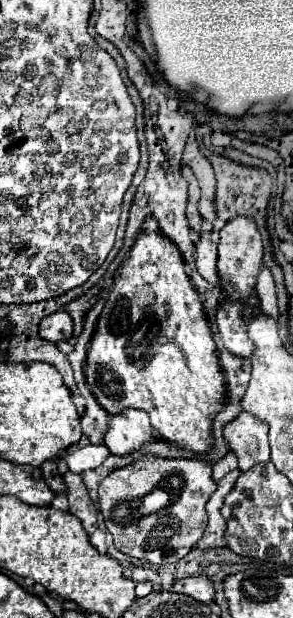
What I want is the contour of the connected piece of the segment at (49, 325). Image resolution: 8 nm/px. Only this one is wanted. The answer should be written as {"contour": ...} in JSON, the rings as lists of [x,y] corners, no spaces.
{"contour":[[[57,311],[57,315],[49,315],[49,319],[41,321],[39,335],[51,343],[69,341],[73,337],[73,321],[65,311]]]}

